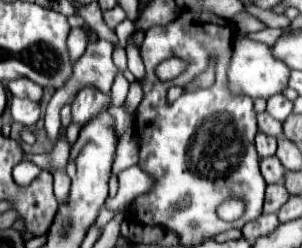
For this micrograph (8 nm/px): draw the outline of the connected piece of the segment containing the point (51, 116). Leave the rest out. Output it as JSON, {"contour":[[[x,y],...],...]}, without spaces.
{"contour":[[[97,40],[93,44],[87,44],[87,50],[77,60],[69,82],[65,82],[65,86],[61,86],[53,94],[53,98],[45,110],[45,130],[47,130],[51,146],[55,146],[57,136],[59,136],[59,128],[61,128],[59,110],[61,110],[61,106],[71,104],[77,90],[87,84],[109,94],[111,84],[117,74],[119,74],[119,68],[113,64],[113,44],[109,44],[107,40]]]}

